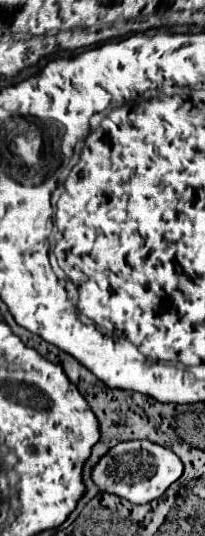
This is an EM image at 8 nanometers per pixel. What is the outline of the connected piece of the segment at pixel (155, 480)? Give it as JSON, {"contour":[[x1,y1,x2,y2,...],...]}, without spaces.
{"contour":[[125,441,115,445,93,469,93,479,101,487,101,491,115,493,131,503,149,503,153,499,159,499,169,485,173,485,183,475,183,463,181,459,161,445,155,445,151,441]]}

